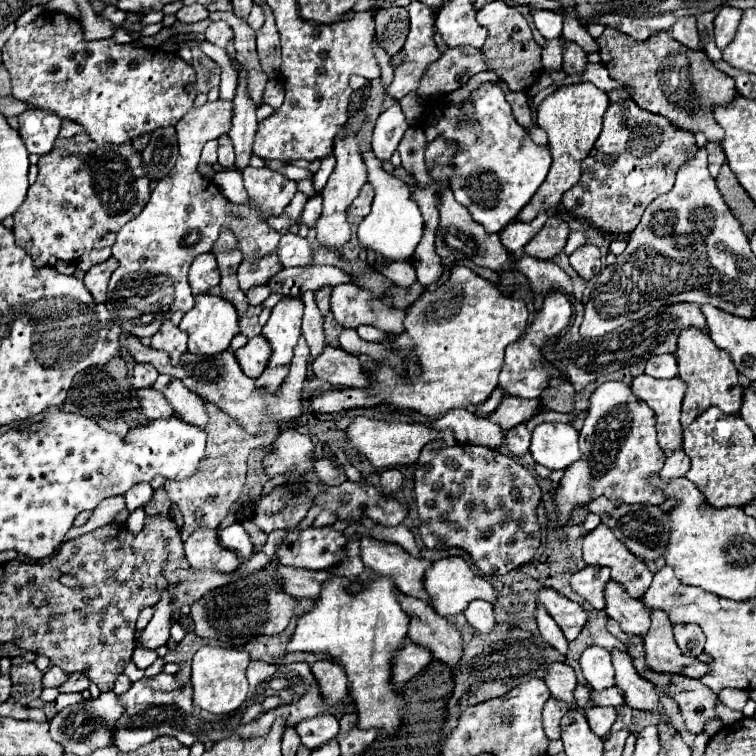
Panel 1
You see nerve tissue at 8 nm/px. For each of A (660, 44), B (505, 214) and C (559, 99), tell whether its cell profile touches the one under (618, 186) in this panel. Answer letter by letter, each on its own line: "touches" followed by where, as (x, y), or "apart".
A: touches (660, 114)
B: apart
C: touches (585, 156)

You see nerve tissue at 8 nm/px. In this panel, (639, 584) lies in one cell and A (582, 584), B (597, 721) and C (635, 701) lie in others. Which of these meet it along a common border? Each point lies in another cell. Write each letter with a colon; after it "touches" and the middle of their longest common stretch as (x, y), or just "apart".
A: touches (602, 566)
B: apart
C: apart

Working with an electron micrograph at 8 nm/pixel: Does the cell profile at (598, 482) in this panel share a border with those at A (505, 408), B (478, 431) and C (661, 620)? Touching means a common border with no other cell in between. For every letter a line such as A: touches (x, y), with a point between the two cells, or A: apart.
A: apart
B: apart
C: apart

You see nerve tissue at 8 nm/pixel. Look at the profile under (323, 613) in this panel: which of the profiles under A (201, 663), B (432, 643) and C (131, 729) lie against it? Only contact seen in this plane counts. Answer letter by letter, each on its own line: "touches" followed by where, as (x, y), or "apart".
A: apart
B: touches (403, 611)
C: touches (351, 702)

